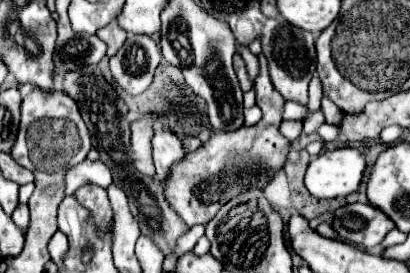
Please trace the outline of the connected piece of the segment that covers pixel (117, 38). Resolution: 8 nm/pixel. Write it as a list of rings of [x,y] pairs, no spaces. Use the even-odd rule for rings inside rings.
[[[114,19],[110,25],[106,25],[104,29],[98,31],[98,37],[108,45],[108,53],[106,53],[106,55],[112,57],[112,55],[116,55],[116,51],[124,45],[124,41],[126,41],[126,31],[120,29],[118,23],[116,23],[116,19]]]

